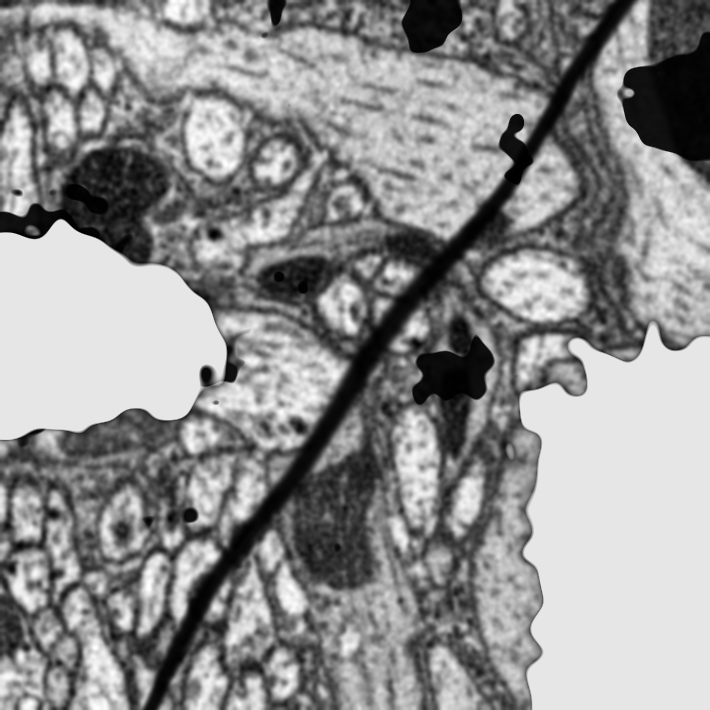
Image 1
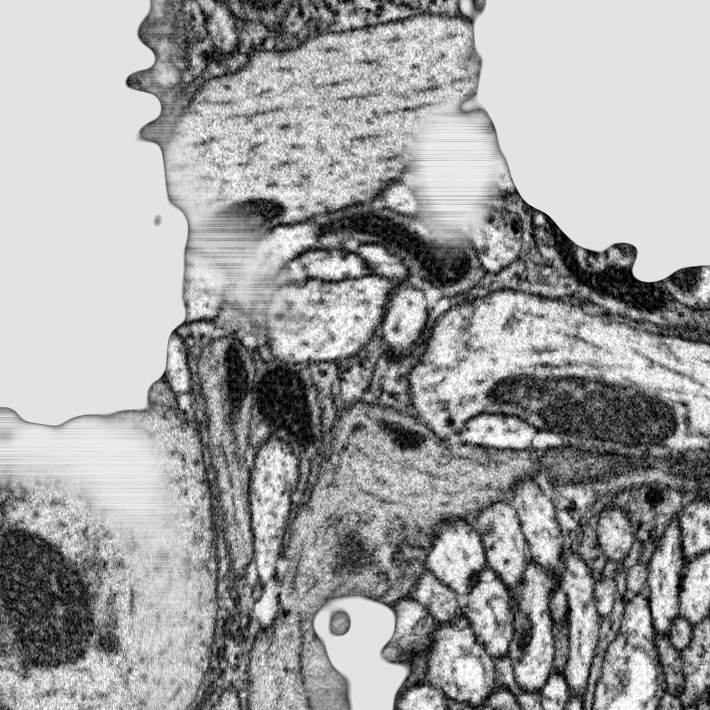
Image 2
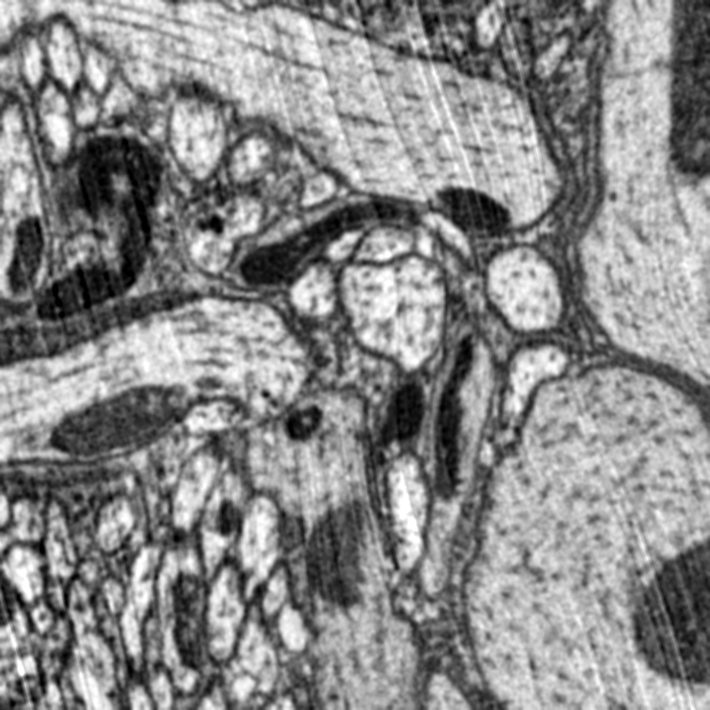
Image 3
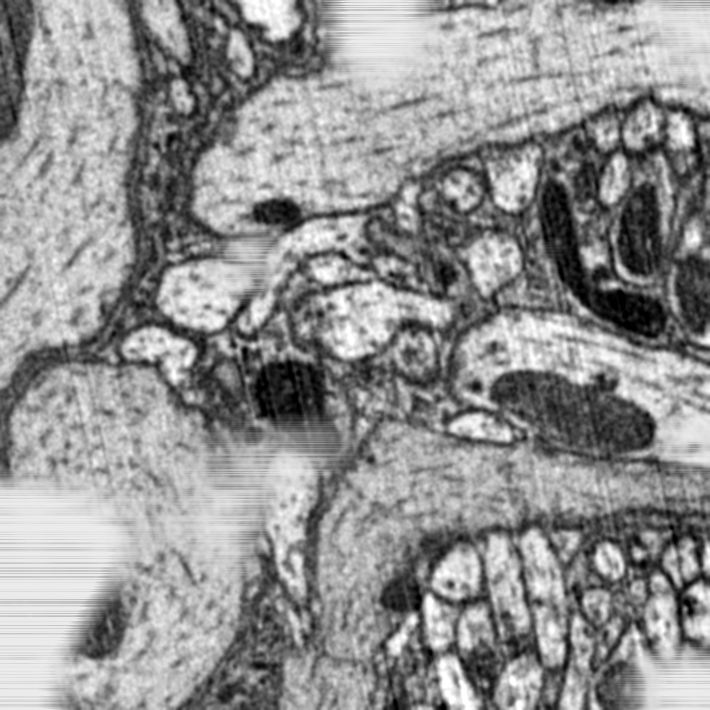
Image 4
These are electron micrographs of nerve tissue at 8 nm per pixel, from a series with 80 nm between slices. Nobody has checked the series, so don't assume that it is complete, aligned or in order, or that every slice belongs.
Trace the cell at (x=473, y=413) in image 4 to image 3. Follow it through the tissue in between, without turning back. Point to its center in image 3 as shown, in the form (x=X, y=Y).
(x=206, y=418)

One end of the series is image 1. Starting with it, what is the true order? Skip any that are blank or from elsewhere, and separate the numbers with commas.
1, 3, 2, 4

